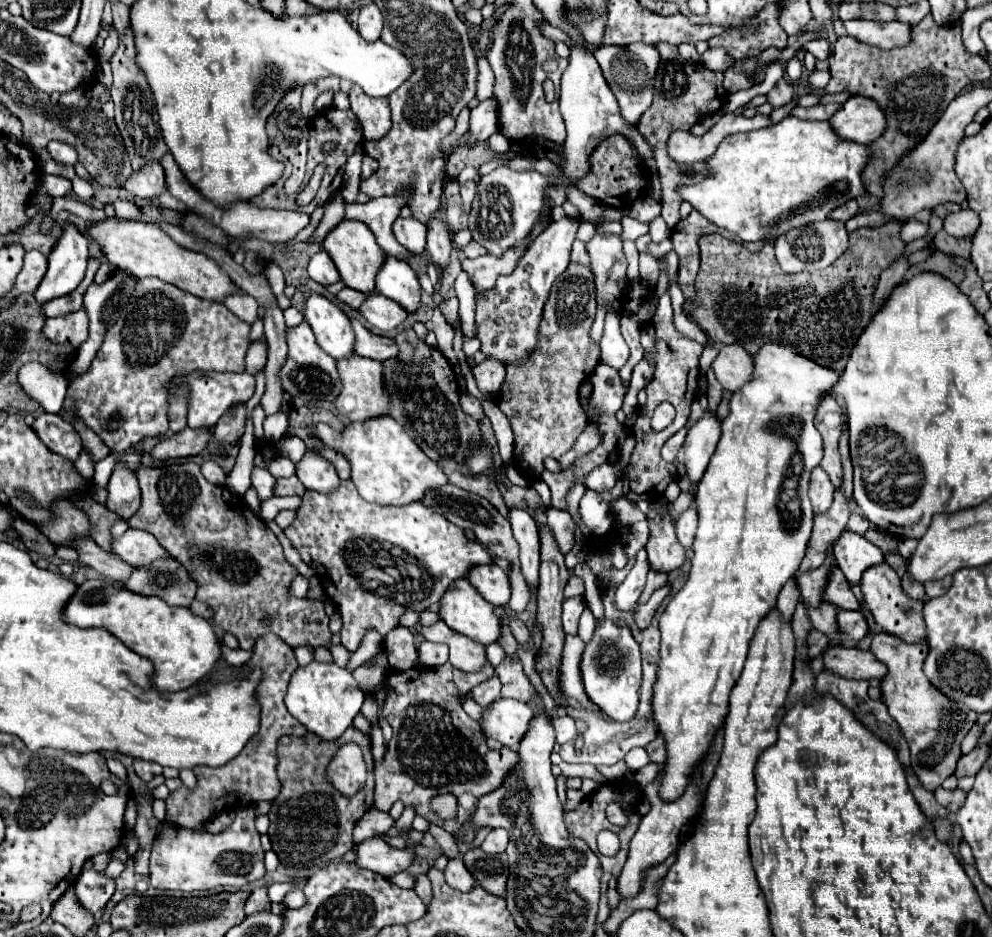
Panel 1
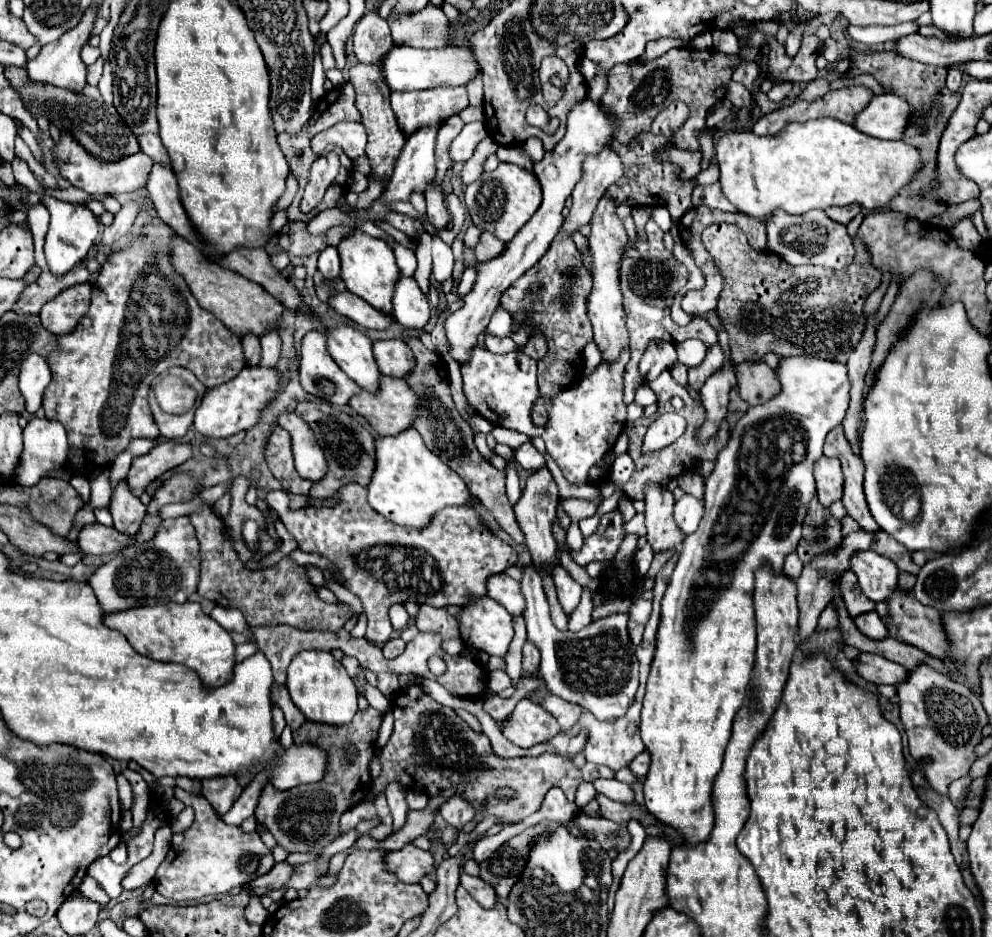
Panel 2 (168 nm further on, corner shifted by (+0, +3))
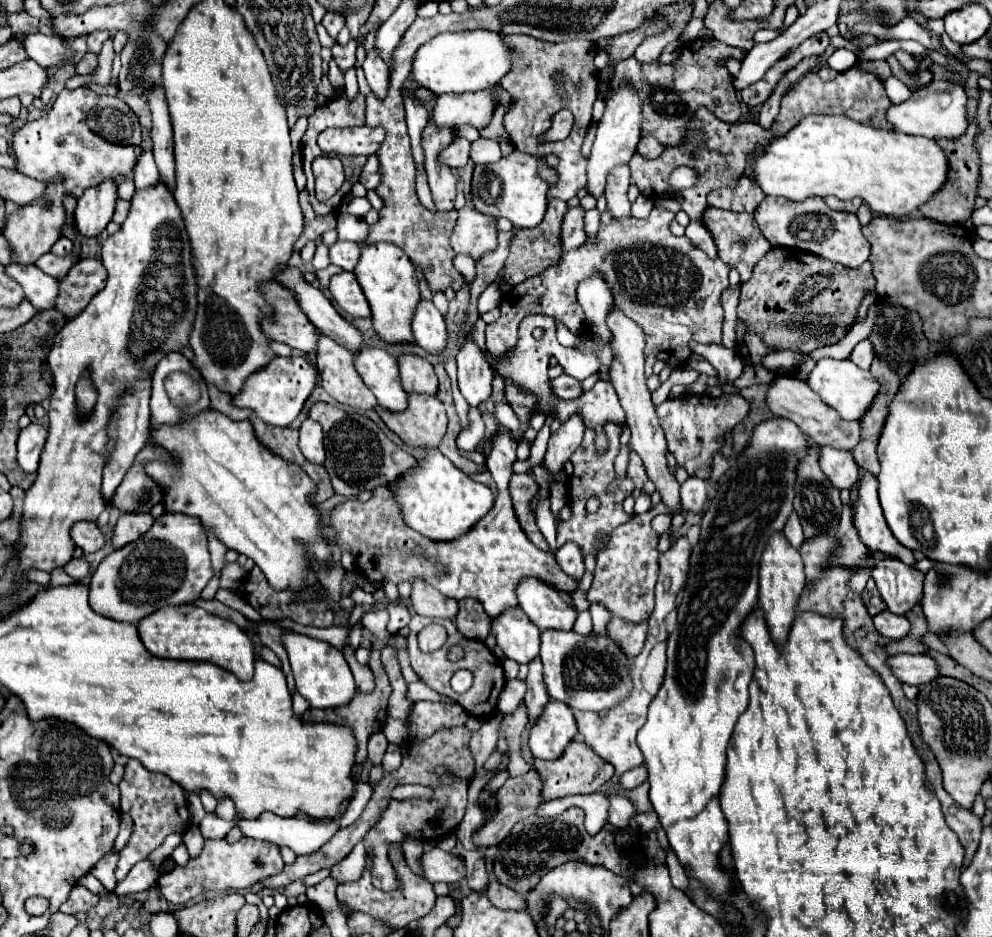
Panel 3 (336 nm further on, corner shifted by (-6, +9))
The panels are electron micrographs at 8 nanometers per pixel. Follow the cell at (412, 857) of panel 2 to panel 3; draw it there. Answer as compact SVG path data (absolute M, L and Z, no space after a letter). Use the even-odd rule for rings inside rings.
M434 847L430 853L422 857L422 867L424 867L424 877L430 883L460 883L466 877L464 861L458 855L446 853L438 847Z

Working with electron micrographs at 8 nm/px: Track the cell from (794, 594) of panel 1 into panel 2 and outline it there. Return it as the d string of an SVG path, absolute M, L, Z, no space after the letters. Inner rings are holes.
M790 553L790 555L786 557L786 563L784 563L784 575L786 575L790 581L796 583L796 579L800 577L800 571L802 571L802 563L800 563L798 555L796 555L796 553Z

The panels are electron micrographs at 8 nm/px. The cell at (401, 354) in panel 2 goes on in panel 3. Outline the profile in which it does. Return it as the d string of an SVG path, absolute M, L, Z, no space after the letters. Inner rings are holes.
M404 355L398 361L402 387L406 393L420 393L420 395L436 395L438 389L438 377L434 373L434 367L420 357Z

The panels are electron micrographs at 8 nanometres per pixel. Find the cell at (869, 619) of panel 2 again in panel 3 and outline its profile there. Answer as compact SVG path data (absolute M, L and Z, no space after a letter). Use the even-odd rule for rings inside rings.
M890 611L878 613L874 617L874 625L886 639L894 639L894 641L900 641L910 633L910 621L904 615L894 615Z

